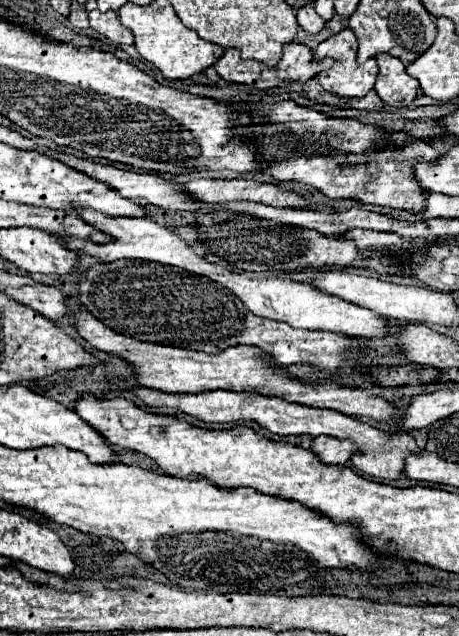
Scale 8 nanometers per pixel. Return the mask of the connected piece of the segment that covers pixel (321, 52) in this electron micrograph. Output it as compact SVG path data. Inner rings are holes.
M343 29L341 33L329 37L315 49L315 59L325 59L331 57L335 65L323 73L319 73L319 83L325 91L337 95L337 97L365 97L373 87L377 79L377 61L369 59L367 63L357 63L357 37L353 35L351 29Z

